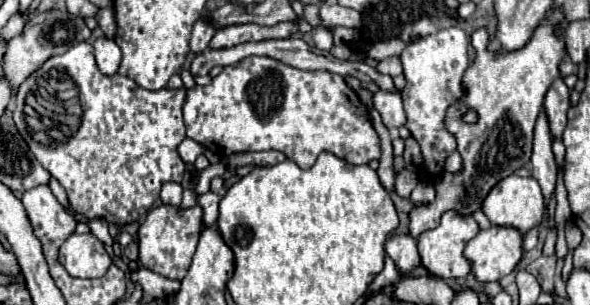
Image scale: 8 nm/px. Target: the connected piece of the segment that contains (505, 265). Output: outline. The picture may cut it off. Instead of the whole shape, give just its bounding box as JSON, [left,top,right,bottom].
[465,226,523,282]

